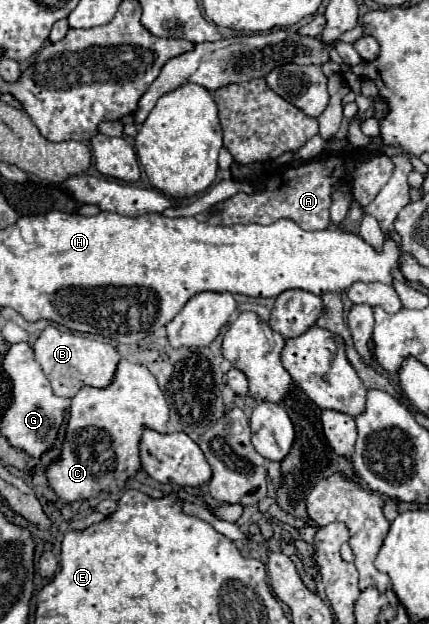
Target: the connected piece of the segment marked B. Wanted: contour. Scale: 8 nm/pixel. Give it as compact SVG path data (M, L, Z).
M47 325L43 329L33 351L35 351L35 359L39 361L45 377L49 379L49 383L53 387L53 393L59 397L73 397L85 385L97 387L97 389L107 387L115 377L117 363L121 361L121 355L117 353L117 349L113 345L101 343L97 339L59 331L53 325Z

